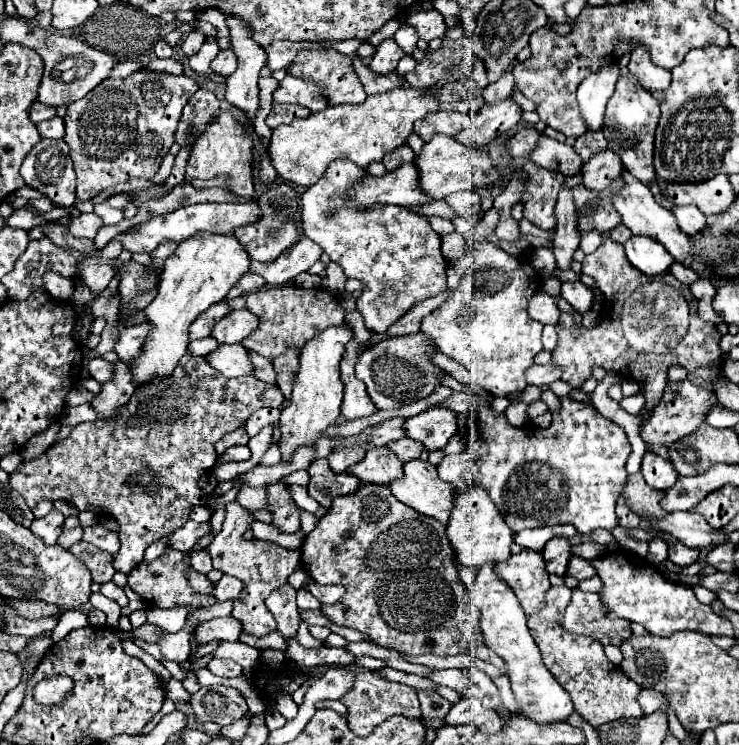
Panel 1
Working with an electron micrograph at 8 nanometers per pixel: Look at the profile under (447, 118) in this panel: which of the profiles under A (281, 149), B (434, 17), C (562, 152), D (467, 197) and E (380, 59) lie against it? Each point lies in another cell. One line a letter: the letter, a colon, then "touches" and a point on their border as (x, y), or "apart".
A: touches (422, 119)
B: apart
C: apart
D: apart
E: apart

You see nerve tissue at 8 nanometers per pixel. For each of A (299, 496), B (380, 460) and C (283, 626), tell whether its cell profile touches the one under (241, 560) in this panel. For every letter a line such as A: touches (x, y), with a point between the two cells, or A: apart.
A: apart
B: apart
C: touches (268, 608)

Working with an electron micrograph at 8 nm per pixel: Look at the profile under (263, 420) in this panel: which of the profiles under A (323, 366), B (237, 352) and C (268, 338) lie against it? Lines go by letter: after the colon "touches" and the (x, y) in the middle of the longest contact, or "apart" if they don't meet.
A: touches (279, 416)
B: apart
C: apart

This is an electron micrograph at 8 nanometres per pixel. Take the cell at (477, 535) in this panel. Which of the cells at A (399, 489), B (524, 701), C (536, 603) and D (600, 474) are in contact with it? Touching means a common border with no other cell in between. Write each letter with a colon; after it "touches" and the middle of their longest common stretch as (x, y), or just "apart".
A: touches (452, 509)
B: touches (484, 565)
C: touches (503, 561)
D: touches (489, 500)

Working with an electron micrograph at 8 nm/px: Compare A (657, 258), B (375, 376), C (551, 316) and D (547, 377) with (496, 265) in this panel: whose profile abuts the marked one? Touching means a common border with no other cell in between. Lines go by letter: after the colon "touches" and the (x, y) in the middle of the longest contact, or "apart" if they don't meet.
A: apart
B: touches (430, 337)
C: touches (528, 312)
D: touches (525, 374)

